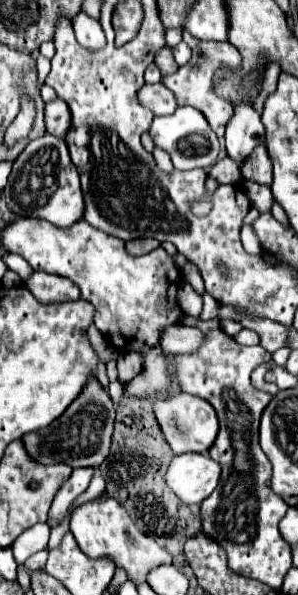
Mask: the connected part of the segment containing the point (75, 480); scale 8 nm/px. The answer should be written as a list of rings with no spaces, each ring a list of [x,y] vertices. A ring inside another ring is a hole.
[[[86,467],[86,469],[74,469],[74,473],[70,475],[70,479],[60,487],[60,491],[54,497],[54,503],[50,507],[50,519],[62,523],[68,517],[70,505],[74,503],[74,499],[78,495],[82,495],[90,483],[94,469]]]

